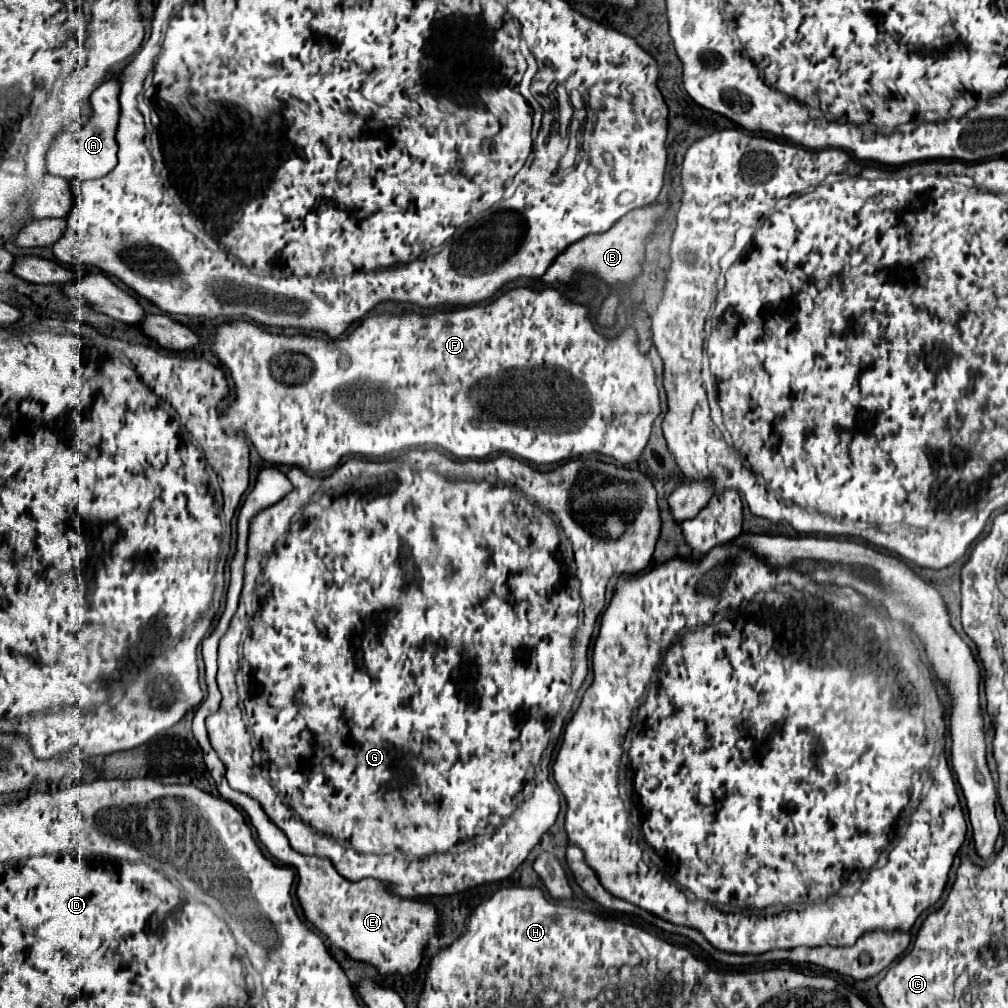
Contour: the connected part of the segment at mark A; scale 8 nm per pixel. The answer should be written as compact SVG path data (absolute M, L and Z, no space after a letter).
M120 72L114 74L112 78L108 78L106 82L102 82L98 86L98 90L92 92L92 96L90 96L92 116L88 118L86 124L74 122L56 136L56 140L52 142L52 146L46 154L48 174L56 174L66 180L88 180L88 178L102 178L108 172L112 172L112 168L116 168L116 164L118 164L116 126L118 126L118 116L120 116L118 76L120 76Z

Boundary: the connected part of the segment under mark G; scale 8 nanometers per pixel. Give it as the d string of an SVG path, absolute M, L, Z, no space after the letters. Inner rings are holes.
M420 450L420 472L404 468L396 458L382 462L350 458L326 478L318 480L298 468L292 468L288 472L288 480L294 490L278 504L266 508L266 512L258 512L254 522L250 522L244 572L246 584L254 584L250 590L256 592L254 598L258 598L258 610L254 612L252 608L248 614L250 606L246 604L246 586L240 608L234 614L228 632L222 636L218 650L218 686L222 692L222 704L216 714L206 718L206 730L212 746L226 766L230 786L258 800L270 820L288 836L290 846L296 852L330 858L338 874L346 880L388 880L394 894L416 898L448 896L508 878L526 860L548 828L552 828L560 812L560 796L548 782L548 765L588 673L588 630L594 628L596 618L604 608L606 586L610 578L626 572L640 572L650 564L662 530L658 492L652 478L638 470L602 462L596 456L578 456L554 470L538 472L510 456L498 456L486 462L456 462L436 450ZM314 502L318 502L318 508L308 508L308 504ZM434 540L438 542L438 566L434 566ZM542 540L550 544L550 556L534 556L534 548L542 552ZM500 546L502 566L498 566L498 570L502 570L502 608L498 610L498 604L488 602L492 592L488 572L494 566L490 556L492 552L498 552ZM246 628L250 632L242 642L242 656L246 658L244 670L248 672L248 698L240 706L234 676L238 672L238 644ZM278 676L286 676L286 684L290 684L290 692L286 692L286 696L278 696Z

